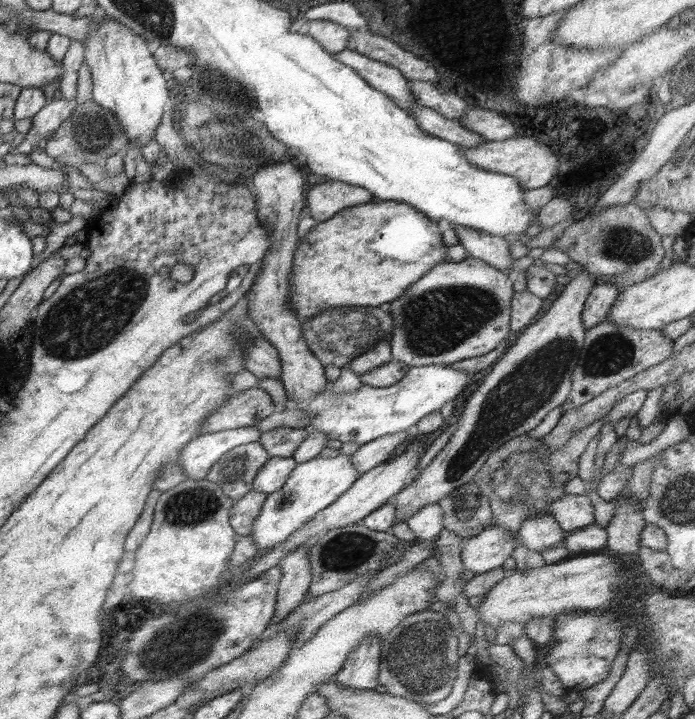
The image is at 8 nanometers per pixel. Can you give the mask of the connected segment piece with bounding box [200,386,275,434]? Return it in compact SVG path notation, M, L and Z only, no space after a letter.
M258 386L233 393L227 402L200 428L202 433L215 433L244 427L254 427L275 412L272 397Z

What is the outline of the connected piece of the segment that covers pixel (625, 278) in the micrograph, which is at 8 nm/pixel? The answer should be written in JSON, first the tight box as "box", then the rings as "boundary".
{"box":[548,202,664,293],"boundary":[[[637,202],[622,204],[622,206],[614,206],[593,212],[591,209],[587,212],[583,219],[574,222],[568,228],[563,230],[560,237],[553,241],[548,249],[557,249],[565,252],[569,258],[577,262],[582,267],[586,267],[590,273],[598,274],[598,276],[610,276],[610,284],[618,286],[618,292],[624,293],[624,290],[647,281],[650,277],[658,274],[660,262],[664,260],[664,246],[662,246],[662,235],[655,228],[652,228],[652,222],[647,216],[644,209]]]}

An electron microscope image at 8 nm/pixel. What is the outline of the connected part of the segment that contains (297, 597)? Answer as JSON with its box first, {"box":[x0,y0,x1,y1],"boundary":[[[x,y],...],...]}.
{"box":[272,542,313,625],"boundary":[[[313,542],[303,545],[295,552],[285,556],[279,562],[283,578],[279,582],[278,604],[275,605],[275,618],[272,625],[278,625],[285,620],[297,607],[308,599],[309,586],[312,580],[310,572],[309,548]]]}

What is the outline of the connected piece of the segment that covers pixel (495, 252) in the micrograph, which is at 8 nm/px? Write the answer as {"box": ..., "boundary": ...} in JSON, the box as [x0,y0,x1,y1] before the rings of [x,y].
{"box":[439,220,516,271],"boundary":[[[442,220],[439,223],[443,228],[454,228],[459,238],[459,244],[467,250],[469,257],[479,258],[501,271],[512,271],[514,268],[516,259],[510,255],[508,247],[510,243],[502,237],[492,236],[492,234],[480,230],[472,230],[466,226],[450,224],[450,222],[445,225]]]}

